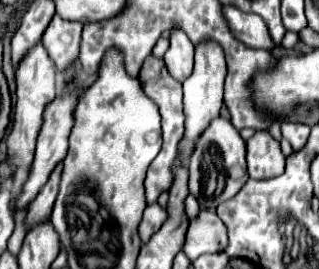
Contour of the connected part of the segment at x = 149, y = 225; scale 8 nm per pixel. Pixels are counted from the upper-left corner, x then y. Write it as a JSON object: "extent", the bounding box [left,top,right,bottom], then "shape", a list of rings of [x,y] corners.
{"extent":[139,203,167,243],"shape":[[[157,203],[153,205],[147,205],[145,211],[143,211],[143,219],[139,223],[139,237],[141,237],[141,243],[147,243],[151,239],[151,235],[155,231],[159,231],[159,227],[163,225],[163,221],[167,219],[167,211],[161,209]]]}

